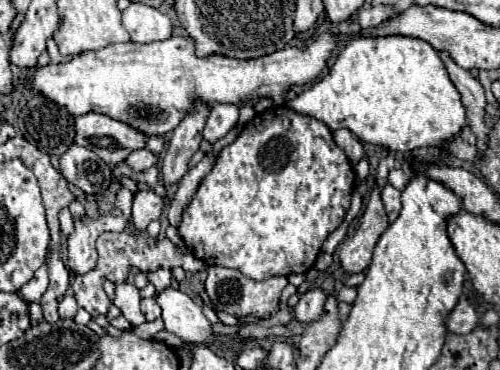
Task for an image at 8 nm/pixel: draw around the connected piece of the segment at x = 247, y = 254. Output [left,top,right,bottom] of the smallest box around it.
[179,105,355,281]

